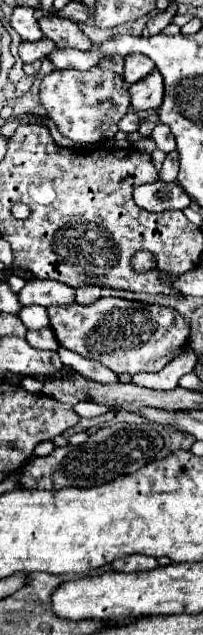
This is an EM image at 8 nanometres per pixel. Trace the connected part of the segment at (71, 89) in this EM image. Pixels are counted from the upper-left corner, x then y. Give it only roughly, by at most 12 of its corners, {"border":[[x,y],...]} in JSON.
{"border":[[60,69],[40,101],[64,137],[102,143],[130,107],[108,69]]}

